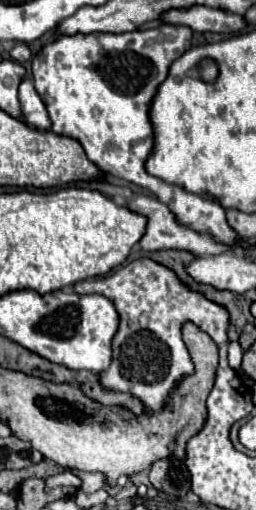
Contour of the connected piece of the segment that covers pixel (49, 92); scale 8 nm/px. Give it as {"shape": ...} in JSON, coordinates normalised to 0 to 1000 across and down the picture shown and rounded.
{"shape":[[[613,49],[613,57],[566,57],[566,61],[512,61],[512,65],[480,65],[480,69],[324,69],[324,65],[293,65],[293,69],[238,69],[215,80],[184,84],[129,116],[121,116],[121,143],[129,143],[129,163],[137,175],[160,190],[160,198],[184,210],[191,233],[199,233],[199,257],[223,265],[262,265],[301,273],[340,308],[379,320],[410,339],[488,351],[504,359],[527,359],[574,375],[590,375],[629,398],[652,398],[652,406],[668,406],[668,418],[684,422],[684,429],[699,429],[699,437],[715,437],[715,445],[746,445],[754,453],[793,453],[809,461],[824,461],[848,476],[871,476],[902,488],[934,488],[934,457],[887,437],[879,425],[879,410],[824,390],[793,390],[762,378],[723,375],[699,363],[668,363],[621,347],[590,347],[559,320],[598,288],[598,253],[582,241],[582,206],[590,194],[621,171],[621,163],[637,163],[637,155],[652,151],[660,127],[715,108],[715,100],[730,96],[730,84],[746,76],[746,57],[738,53],[699,53],[699,49]]]}

